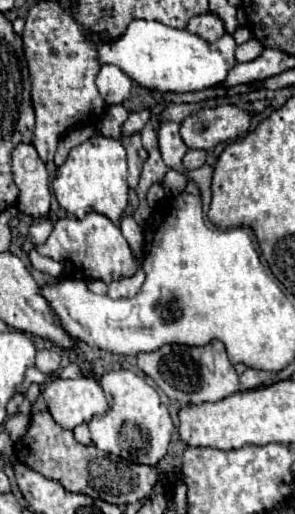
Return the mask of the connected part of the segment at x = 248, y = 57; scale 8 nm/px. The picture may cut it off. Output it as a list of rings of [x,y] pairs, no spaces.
[[[251,38],[249,42],[245,44],[239,44],[237,50],[235,50],[235,56],[237,56],[237,62],[251,62],[251,60],[257,60],[263,52],[263,46],[259,40]]]

